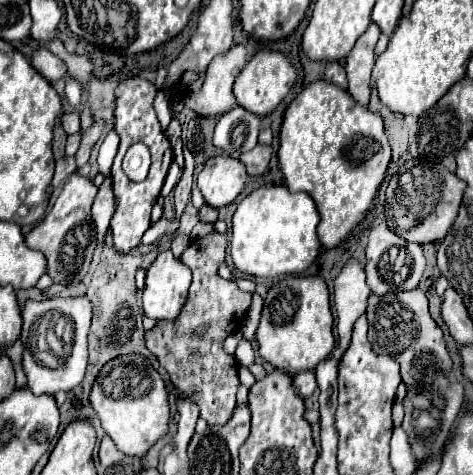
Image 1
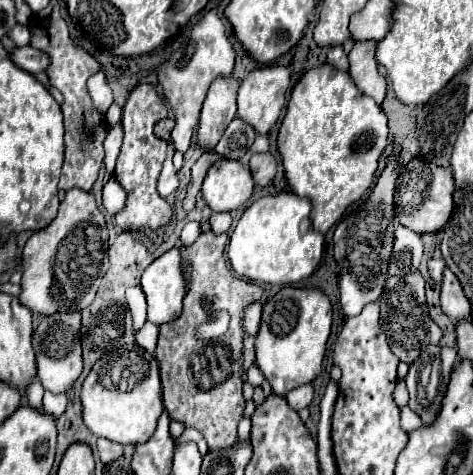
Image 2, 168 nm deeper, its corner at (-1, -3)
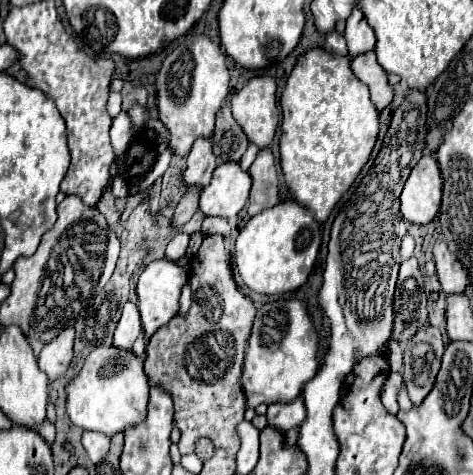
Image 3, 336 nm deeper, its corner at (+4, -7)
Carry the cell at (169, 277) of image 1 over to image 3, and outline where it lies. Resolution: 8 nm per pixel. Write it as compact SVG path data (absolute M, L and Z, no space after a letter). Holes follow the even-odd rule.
M158 259L152 261L140 275L138 279L138 309L142 315L142 329L146 333L146 337L152 337L162 325L166 325L176 313L178 313L178 299L180 299L180 289L186 283L186 273L182 271L182 267L174 261L168 259Z

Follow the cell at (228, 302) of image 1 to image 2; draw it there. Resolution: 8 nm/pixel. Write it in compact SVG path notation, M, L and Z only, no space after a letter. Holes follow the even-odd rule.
M213 231L201 233L197 237L197 241L191 247L181 247L181 257L185 261L191 261L191 287L185 295L183 301L183 313L171 321L171 323L163 323L159 327L159 343L155 349L155 359L159 365L159 375L161 375L161 385L163 385L163 403L165 409L169 411L171 419L181 421L185 427L193 427L197 429L205 441L209 443L209 451L215 449L231 449L237 443L237 425L243 417L245 411L245 399L241 393L243 387L243 311L261 299L263 289L257 283L245 281L241 277L237 277L225 261L225 245L229 241L229 235L215 235ZM213 311L227 311L231 317L229 329L221 339L211 339L211 341L201 341L195 337L195 329L205 323L207 319L211 319Z

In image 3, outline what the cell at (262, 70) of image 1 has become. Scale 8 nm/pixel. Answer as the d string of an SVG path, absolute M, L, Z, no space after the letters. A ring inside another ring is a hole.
M270 75L252 77L232 97L230 107L250 143L260 149L272 143L280 113L276 107L276 81Z

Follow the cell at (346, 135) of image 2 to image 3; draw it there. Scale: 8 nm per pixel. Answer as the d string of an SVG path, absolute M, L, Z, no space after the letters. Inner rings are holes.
M324 49L306 51L294 65L280 99L282 135L280 135L280 165L292 197L306 205L318 223L324 223L342 195L354 185L358 173L368 163L380 131L378 109L370 101L368 87L354 77L348 57L336 57Z

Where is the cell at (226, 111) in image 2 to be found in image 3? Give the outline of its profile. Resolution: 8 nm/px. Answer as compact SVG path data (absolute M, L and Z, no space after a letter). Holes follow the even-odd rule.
M196 139L186 159L186 171L184 171L186 187L208 185L216 165L218 165L218 159L212 153L212 139Z

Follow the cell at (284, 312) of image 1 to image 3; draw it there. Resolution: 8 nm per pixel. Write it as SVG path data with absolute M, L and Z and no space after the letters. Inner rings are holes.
M278 299L262 305L254 319L252 335L242 369L242 391L246 405L288 403L318 371L318 331L308 307L298 299Z

